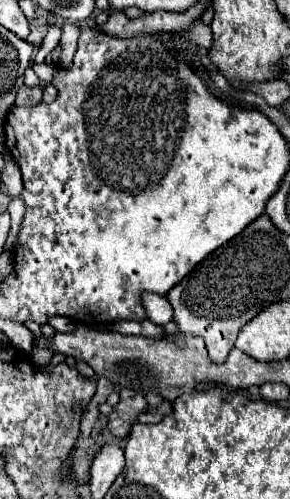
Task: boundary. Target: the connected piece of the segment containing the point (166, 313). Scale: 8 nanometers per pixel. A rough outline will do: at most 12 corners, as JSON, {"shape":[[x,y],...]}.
{"shape":[[143,293],[149,319],[165,325],[173,319],[167,297]]}

